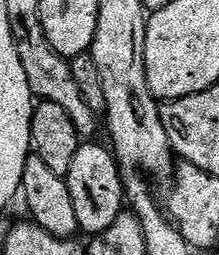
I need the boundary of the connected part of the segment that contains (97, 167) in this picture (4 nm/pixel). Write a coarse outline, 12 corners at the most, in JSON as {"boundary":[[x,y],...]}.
{"boundary":[[82,143],[64,177],[82,234],[107,231],[126,208],[121,167]]}

